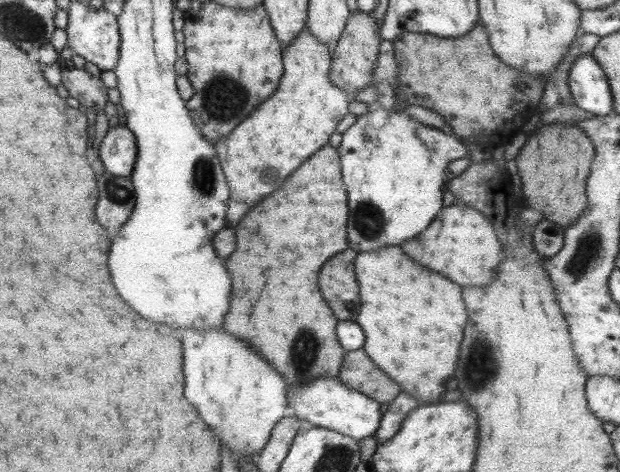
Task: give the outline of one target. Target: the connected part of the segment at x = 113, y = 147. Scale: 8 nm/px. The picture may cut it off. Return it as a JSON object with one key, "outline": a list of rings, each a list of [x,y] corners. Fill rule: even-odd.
{"outline":[[[125,125],[109,128],[100,141],[98,150],[105,173],[116,177],[130,177],[137,148],[132,132]]]}

